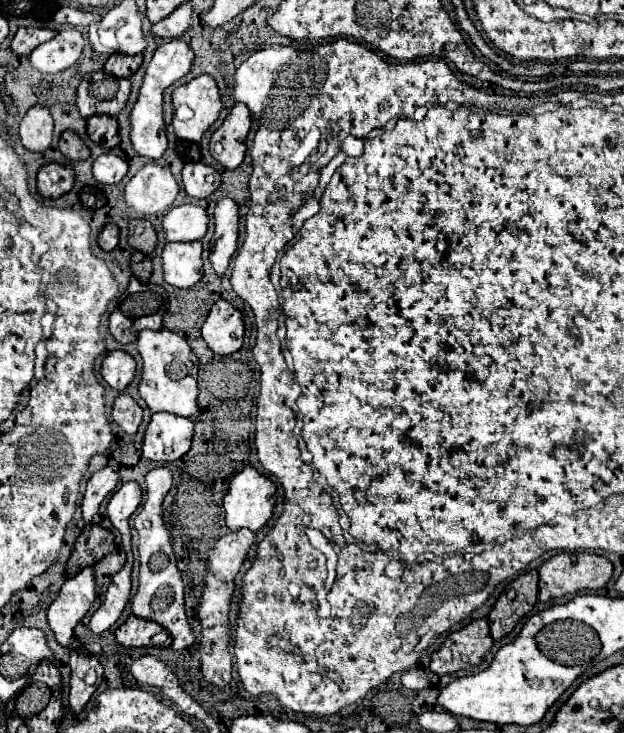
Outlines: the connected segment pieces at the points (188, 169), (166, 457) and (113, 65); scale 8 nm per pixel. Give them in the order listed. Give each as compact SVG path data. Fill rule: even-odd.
M201 162L185 164L181 176L183 176L183 188L191 198L207 198L221 184L219 172L207 164L201 164ZM207 176L213 176L215 180L207 182Z
M153 414L143 436L143 456L155 462L179 460L191 446L193 422L173 414Z
M113 54L109 56L109 60L103 66L103 72L109 76L117 76L117 78L129 78L137 72L137 68L141 66L143 54L137 56L125 56L125 54Z

